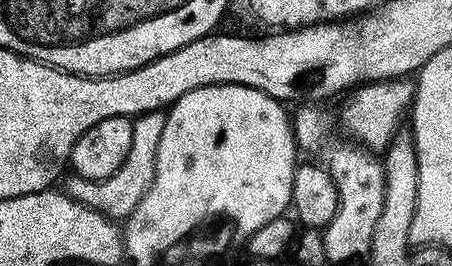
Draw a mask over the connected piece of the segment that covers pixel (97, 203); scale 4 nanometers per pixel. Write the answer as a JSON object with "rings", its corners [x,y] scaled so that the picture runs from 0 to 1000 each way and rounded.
{"rings":[[[327,417],[321,432],[299,436],[292,447],[296,530],[288,530],[288,575],[279,575],[279,605],[270,605],[270,620],[261,620],[261,650],[232,673],[188,684],[179,718],[181,688],[175,669],[144,669],[139,677],[144,688],[137,688],[139,714],[164,756],[215,793],[237,823],[250,831],[290,827],[314,741],[323,741],[323,726],[341,680],[345,609],[350,605],[350,530],[358,530],[358,485],[367,485],[369,451],[369,429],[363,417]]]}

